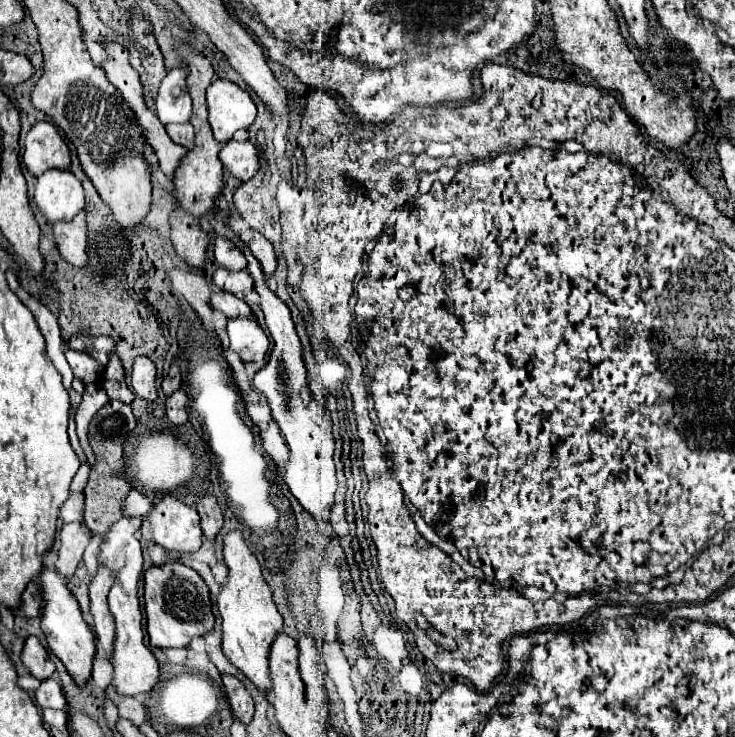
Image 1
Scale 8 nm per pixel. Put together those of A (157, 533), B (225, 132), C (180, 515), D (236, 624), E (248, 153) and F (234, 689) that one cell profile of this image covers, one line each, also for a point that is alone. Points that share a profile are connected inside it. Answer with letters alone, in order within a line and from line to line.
A C
B
D
E
F

